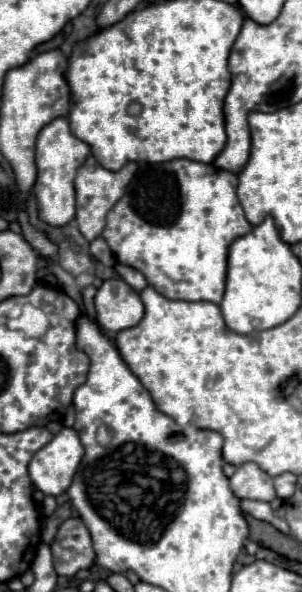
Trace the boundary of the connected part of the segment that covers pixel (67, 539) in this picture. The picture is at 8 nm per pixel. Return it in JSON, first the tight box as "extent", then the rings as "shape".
{"extent":[50,516,94,576],"shape":[[[72,516],[60,524],[50,548],[54,570],[60,576],[74,576],[78,570],[90,568],[94,562],[90,532],[78,516]]]}

